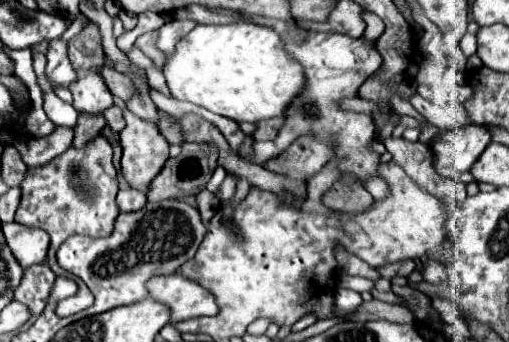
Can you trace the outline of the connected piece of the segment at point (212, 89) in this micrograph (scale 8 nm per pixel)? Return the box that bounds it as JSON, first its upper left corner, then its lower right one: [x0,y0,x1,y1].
[161,22,305,122]

